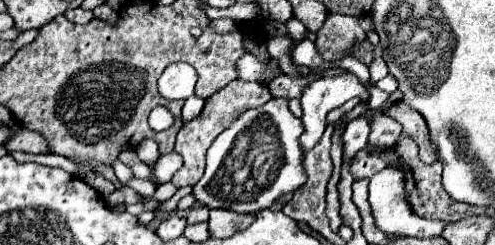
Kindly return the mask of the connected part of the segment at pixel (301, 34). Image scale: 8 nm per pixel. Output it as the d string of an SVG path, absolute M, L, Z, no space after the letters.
M293 17L285 23L285 27L287 27L287 35L289 35L293 41L301 41L301 39L307 37L307 29L305 29L305 25L303 25L301 21L295 21Z

